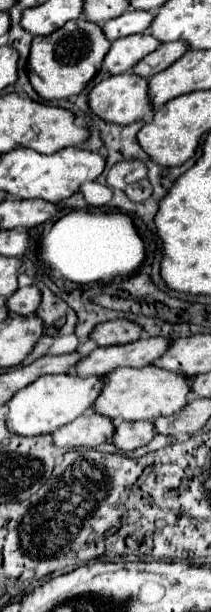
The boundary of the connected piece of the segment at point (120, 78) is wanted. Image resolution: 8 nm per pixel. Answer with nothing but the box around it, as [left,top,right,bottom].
[90,72,154,124]

